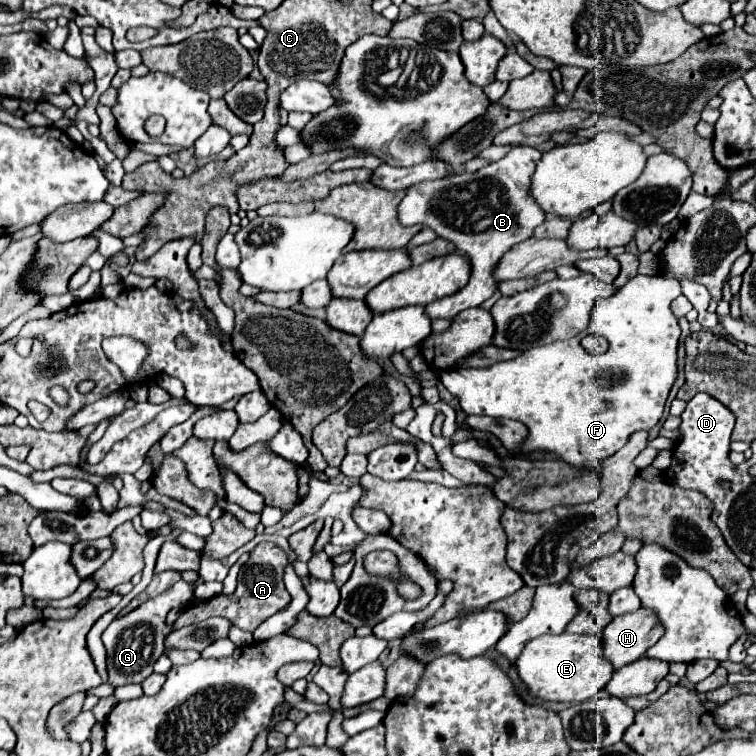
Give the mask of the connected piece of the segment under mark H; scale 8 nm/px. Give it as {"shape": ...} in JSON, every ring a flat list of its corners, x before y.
{"shape":[[639,609,631,615,615,617,603,631,601,647,603,657,613,663,613,669,621,669,645,655,645,651,657,643,663,635,659,621,651,611]]}

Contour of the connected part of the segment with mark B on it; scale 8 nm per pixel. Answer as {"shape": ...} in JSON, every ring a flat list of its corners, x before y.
{"shape":[[513,147,503,159,493,161,475,173,415,183,415,187,405,189,405,197,397,207,399,223,405,227,421,225,433,229,437,237,455,243,455,247,465,253,473,265,471,279,461,291,425,307,429,319,453,319,463,309,479,307,485,299,489,299,497,289,491,271,501,255,515,243,529,239,533,229,545,221,545,213,529,195,529,179,539,157,541,151,535,147]]}

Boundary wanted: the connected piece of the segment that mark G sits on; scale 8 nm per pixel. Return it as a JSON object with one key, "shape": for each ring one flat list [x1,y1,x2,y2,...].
{"shape":[[177,581,171,589,167,589,163,595,157,595,143,605,139,605,135,611,131,611,125,617,117,617,105,631,103,631,103,645,107,649,107,671,109,671,109,683,113,687,121,687,127,683,141,683,147,679,147,675,153,673,155,661,165,651,165,637,171,631,171,627,165,623,167,613,173,607,189,603,195,595,195,583,189,581]]}

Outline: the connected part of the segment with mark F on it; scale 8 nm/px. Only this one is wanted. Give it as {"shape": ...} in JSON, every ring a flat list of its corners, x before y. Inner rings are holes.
{"shape":[[637,275,633,277,627,285,623,285,615,295,607,297,607,299,597,299,595,301,595,307,591,311,591,323,589,327,577,335,577,337,571,337,567,341,555,341,551,345,543,345,543,347,531,347,531,349,525,349,521,355,517,355,515,359,509,359,509,361,503,361,503,363,495,363,491,367,483,367,483,369,451,369,451,371,445,371,441,375,441,383,461,401,461,409,467,413,467,415,489,415,489,417,505,417,505,419,517,419,521,423,527,425,529,429,529,437,527,441,523,443,521,451,529,453,529,451,553,451,559,455,559,459,575,465,575,467,589,467,593,473,583,473,583,477,575,479,573,483,563,483,559,487,539,487,539,489,533,489,531,493,519,497,513,507,515,509,523,509,523,511,543,511,543,509,549,509,549,507,555,507,559,503,587,503,591,499,595,499,599,495,599,477,597,477,597,471,599,471,599,463,601,459,613,455,615,451,619,451,619,447,623,447,623,443,627,443,629,435,633,431,639,431,639,429,645,429,649,431,663,415,663,407,665,407,665,401,667,401,667,395,673,387,673,381,677,377,677,343,679,343,679,335,681,335,681,329,679,329,679,323,677,323,677,317,671,313,669,309,669,303,681,295,681,283,677,279,663,279,661,275],[589,333,595,333,595,335,603,335,607,341,609,341,609,349,603,353,603,355,589,355,583,347,581,347,581,339],[605,401,611,401,613,405,611,407,605,407]]}

